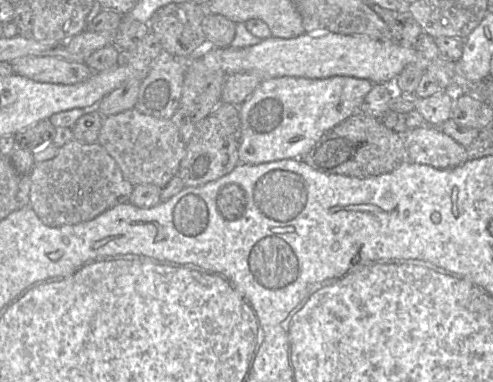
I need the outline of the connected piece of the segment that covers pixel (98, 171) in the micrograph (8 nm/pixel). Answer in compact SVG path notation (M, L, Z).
M72 139L50 160L35 163L30 173L30 202L41 221L49 227L75 225L92 220L120 204L130 203L134 190L116 161L98 142L84 144Z

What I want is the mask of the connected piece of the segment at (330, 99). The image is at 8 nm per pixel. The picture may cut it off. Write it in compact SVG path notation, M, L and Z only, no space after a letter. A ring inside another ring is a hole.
M292 76L265 78L253 94L239 106L239 164L259 165L302 157L326 132L358 112L373 85L367 79L350 76L332 76L324 79Z

